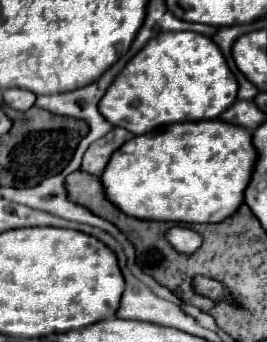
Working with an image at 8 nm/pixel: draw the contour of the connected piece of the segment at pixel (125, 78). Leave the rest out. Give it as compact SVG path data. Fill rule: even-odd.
M167 31L151 37L121 69L99 101L99 111L111 125L143 135L169 123L215 119L235 99L237 81L219 47L209 37L193 31Z

